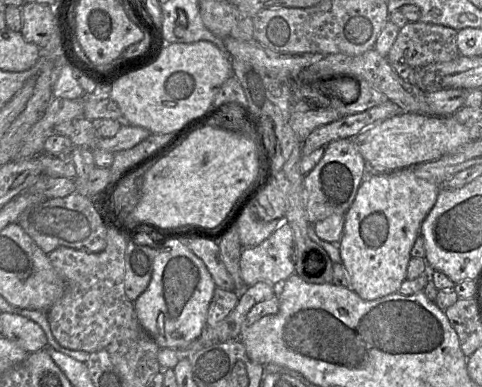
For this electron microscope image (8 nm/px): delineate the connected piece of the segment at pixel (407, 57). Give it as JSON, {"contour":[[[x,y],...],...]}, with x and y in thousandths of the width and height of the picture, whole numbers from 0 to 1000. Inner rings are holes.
{"contour":[[[846,57],[828,78],[801,150],[855,176],[938,158],[954,142],[948,83],[919,65]]]}

